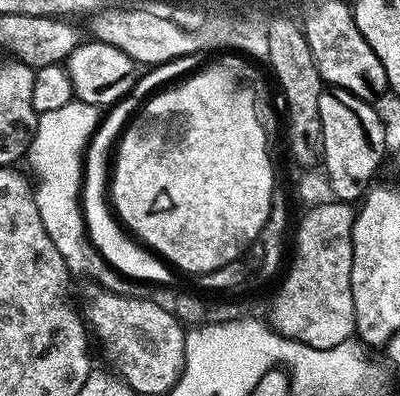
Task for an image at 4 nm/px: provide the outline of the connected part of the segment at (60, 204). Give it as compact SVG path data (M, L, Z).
M72 100L58 111L38 114L37 131L33 143L29 146L27 162L33 165L38 176L35 197L39 220L43 220L43 228L47 228L47 236L51 236L55 248L59 248L59 256L63 256L70 275L86 274L87 277L98 281L100 289L127 294L131 290L130 279L117 273L109 265L109 261L93 247L93 241L85 229L85 211L81 209L85 151L90 138L97 131L98 121L98 107L76 100Z

